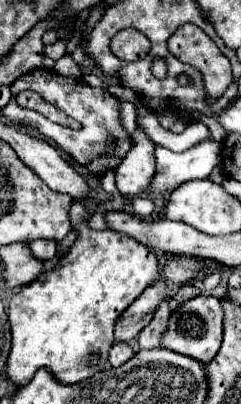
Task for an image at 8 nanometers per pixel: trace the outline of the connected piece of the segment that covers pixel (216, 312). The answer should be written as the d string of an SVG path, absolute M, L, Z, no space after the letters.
M196 295L184 301L176 311L172 311L168 319L168 327L162 333L162 347L194 357L202 363L210 363L222 343L222 319L224 319L224 311L220 299L208 295Z

